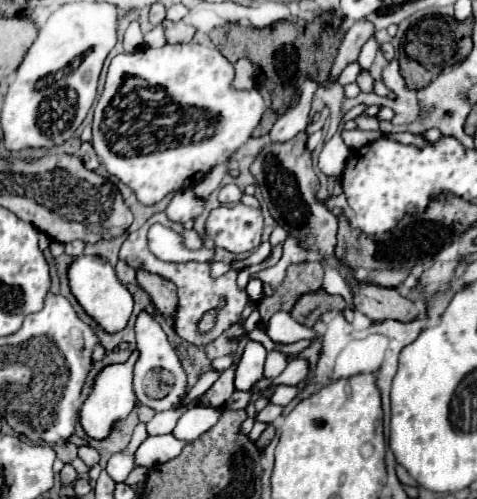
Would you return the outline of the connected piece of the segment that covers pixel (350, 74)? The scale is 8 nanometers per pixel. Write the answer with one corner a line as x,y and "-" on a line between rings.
353,61
353,63
349,63
343,71
341,71
341,75
339,75
339,83
341,85
347,85
347,83
353,83
355,79
357,79
357,75
359,75
359,71
361,71
361,67
359,67
359,63
357,61

